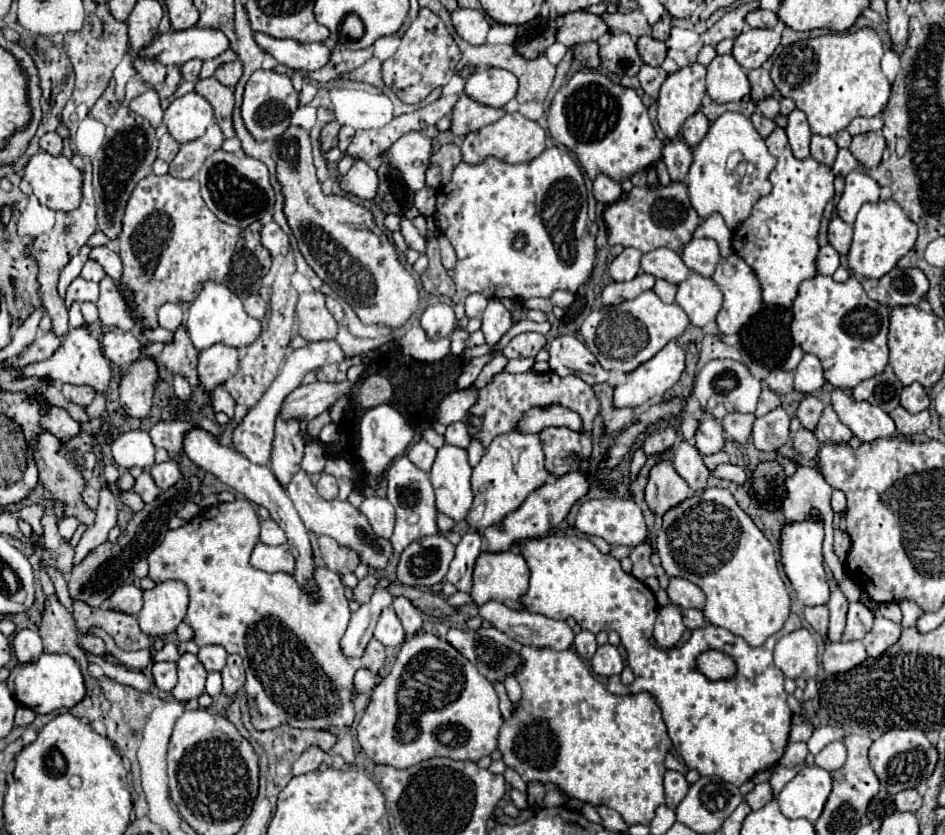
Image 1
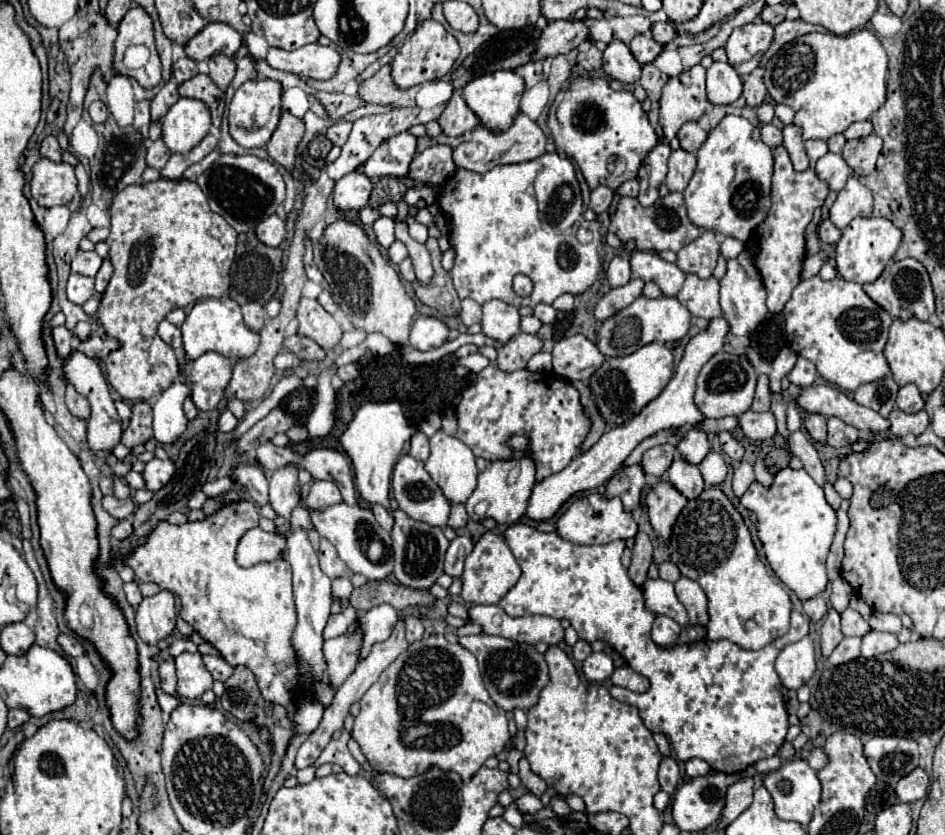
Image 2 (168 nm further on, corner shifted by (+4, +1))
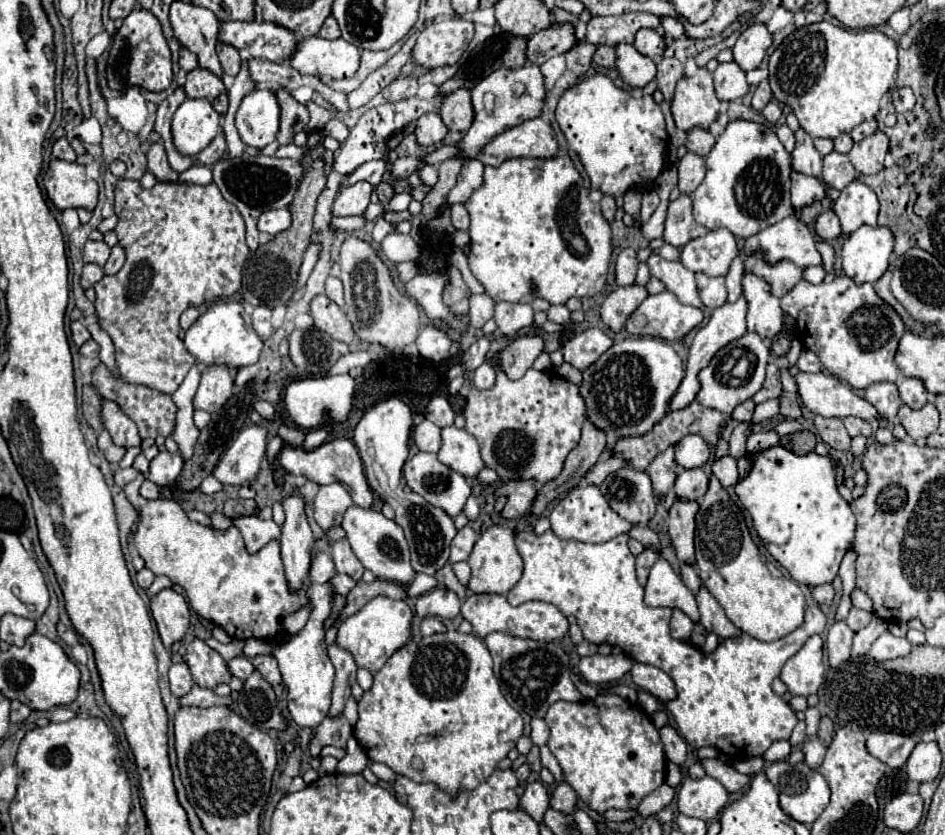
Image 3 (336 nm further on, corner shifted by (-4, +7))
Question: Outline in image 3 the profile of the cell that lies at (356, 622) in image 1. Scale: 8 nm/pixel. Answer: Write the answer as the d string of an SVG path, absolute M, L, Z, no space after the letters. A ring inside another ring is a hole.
M329 645L327 649L331 663L335 665L335 685L333 685L333 703L331 703L331 715L343 713L345 701L351 695L351 687L355 683L357 663L353 661L353 655L347 649L341 649L339 645Z

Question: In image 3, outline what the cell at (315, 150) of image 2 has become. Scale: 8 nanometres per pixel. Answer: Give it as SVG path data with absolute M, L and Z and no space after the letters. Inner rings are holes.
M317 157L311 167L307 169L307 173L303 175L295 199L291 203L293 207L293 223L285 233L275 235L271 241L263 243L257 247L257 251L253 251L249 255L249 259L243 265L243 295L245 301L251 305L267 305L267 307L275 307L281 303L287 303L295 291L295 279L297 279L297 271L303 259L305 249L311 243L311 223L313 223L313 213L315 213L315 205L317 205L317 197L321 195L323 187L325 187L327 175L325 175L325 163L323 157Z

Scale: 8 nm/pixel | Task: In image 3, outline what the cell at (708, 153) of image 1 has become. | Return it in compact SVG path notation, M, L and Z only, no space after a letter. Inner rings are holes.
M737 119L725 127L717 143L709 151L707 175L703 183L695 189L693 217L707 229L729 229L735 237L751 237L769 225L793 215L789 201L789 171L791 161L777 139L773 127Z

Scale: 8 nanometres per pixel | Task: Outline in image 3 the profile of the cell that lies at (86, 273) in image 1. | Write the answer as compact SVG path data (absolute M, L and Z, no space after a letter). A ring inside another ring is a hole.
M87 241L83 259L85 259L85 263L95 263L95 265L103 267L109 259L109 251L111 249L105 245L105 241Z

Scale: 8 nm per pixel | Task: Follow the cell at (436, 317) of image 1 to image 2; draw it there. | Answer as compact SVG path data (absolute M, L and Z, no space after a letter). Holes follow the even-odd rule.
M419 317L413 323L411 329L411 347L419 349L419 351L429 351L429 349L437 349L447 341L449 329L443 321L435 319L435 317Z

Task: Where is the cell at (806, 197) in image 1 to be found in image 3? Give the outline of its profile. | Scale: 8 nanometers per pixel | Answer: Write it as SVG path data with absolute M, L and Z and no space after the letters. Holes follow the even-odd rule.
M791 171L791 205L795 211L821 201L827 195L827 187L819 177L805 177L805 173Z

